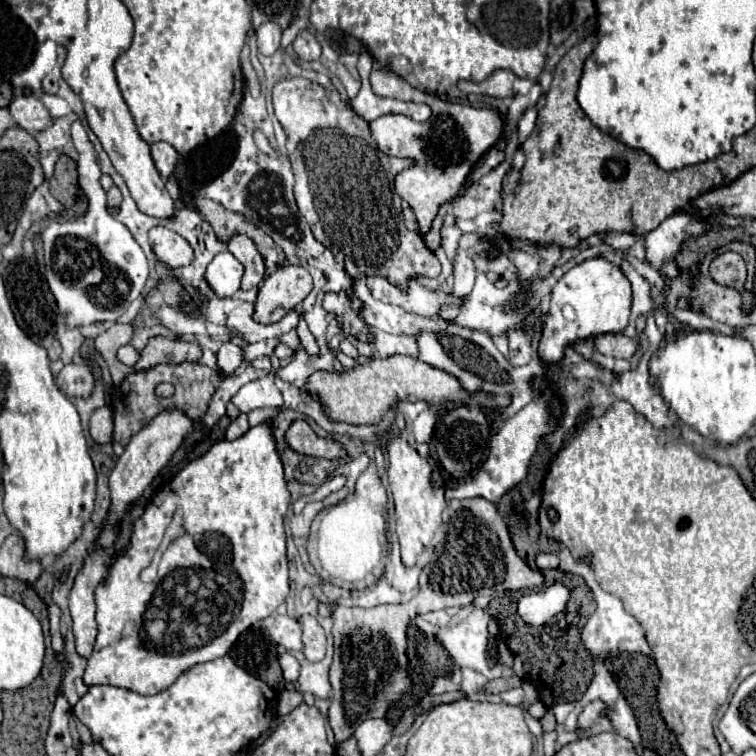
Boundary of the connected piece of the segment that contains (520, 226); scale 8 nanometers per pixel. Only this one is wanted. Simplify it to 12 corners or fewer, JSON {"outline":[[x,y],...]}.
{"outline":[[590,35],[554,69],[498,243],[646,235],[742,173],[664,171],[576,101]]}

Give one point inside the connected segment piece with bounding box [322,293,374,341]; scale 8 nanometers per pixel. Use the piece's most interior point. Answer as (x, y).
(347, 311)

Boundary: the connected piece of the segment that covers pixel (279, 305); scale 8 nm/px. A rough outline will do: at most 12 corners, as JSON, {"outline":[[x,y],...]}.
{"outline":[[300,265],[268,275],[254,319],[276,323],[312,291]]}

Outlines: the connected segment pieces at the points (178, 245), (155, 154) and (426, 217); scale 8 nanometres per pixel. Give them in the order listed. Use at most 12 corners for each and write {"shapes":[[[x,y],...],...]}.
{"shapes":[[[166,227],[150,231],[154,255],[168,267],[194,261],[188,241]],[[168,143],[152,145],[152,159],[164,179],[178,163],[178,153]],[[376,63],[372,89],[424,101],[426,123],[370,123],[380,151],[412,157],[394,177],[420,233],[498,141],[492,109],[448,103]]]}

